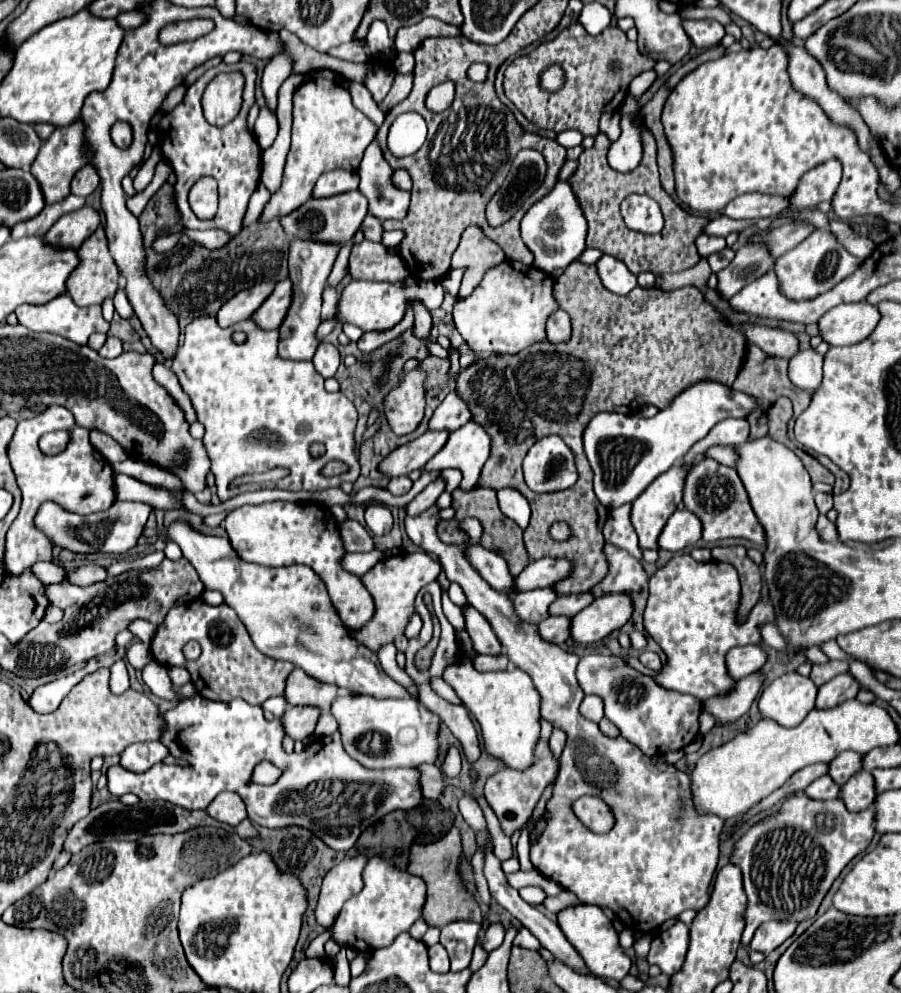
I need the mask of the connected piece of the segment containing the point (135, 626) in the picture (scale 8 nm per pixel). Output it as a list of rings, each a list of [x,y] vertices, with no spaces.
[[[137,619],[137,621],[133,621],[131,625],[129,625],[129,631],[137,637],[137,639],[141,639],[143,643],[151,643],[151,639],[153,639],[153,635],[155,635],[155,625],[153,623],[147,623],[147,621],[141,621],[141,619]]]

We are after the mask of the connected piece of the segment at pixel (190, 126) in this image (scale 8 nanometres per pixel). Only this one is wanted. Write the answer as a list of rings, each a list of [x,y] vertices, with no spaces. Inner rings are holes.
[[[239,61],[235,65],[217,65],[215,69],[209,69],[203,77],[199,77],[189,89],[187,95],[183,99],[181,105],[177,105],[173,111],[165,113],[157,125],[159,131],[159,145],[161,145],[161,153],[163,157],[171,163],[175,177],[177,177],[177,185],[175,185],[175,201],[177,207],[183,215],[183,223],[189,229],[223,229],[225,233],[229,233],[231,237],[239,235],[241,227],[243,227],[243,217],[247,211],[247,203],[249,197],[253,195],[253,191],[257,189],[259,183],[259,175],[261,175],[261,149],[255,141],[255,137],[247,131],[247,113],[251,109],[251,105],[255,103],[255,65],[247,63],[247,61]],[[221,71],[241,71],[245,75],[245,89],[243,89],[243,105],[239,115],[227,123],[225,127],[213,127],[205,121],[203,117],[203,110],[201,106],[201,98],[205,87],[209,85],[209,81],[221,73]],[[181,118],[183,121],[183,128],[181,128]],[[201,177],[215,177],[219,183],[219,211],[213,219],[205,221],[199,219],[193,209],[189,207],[187,195],[189,189],[193,187],[193,183]]]

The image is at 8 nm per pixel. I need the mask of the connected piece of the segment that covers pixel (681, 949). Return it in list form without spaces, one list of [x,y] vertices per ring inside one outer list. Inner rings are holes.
[[[679,921],[667,931],[655,935],[655,939],[651,941],[651,951],[647,955],[647,961],[649,965],[657,965],[661,973],[671,977],[681,969],[687,945],[689,945],[689,929],[685,923]]]

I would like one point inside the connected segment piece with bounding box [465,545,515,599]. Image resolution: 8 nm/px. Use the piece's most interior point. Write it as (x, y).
(491, 566)

